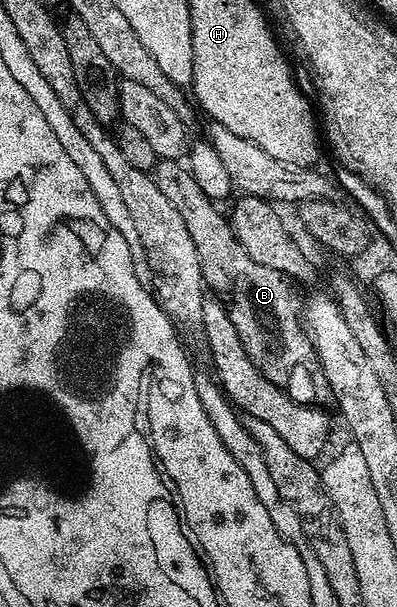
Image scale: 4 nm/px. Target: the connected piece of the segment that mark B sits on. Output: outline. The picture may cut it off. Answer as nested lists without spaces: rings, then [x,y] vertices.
[[[173,158],[156,161],[153,177],[157,188],[161,188],[161,193],[173,203],[173,208],[177,208],[181,220],[185,220],[185,228],[189,228],[189,236],[193,236],[193,244],[197,244],[197,256],[201,260],[201,272],[206,289],[222,300],[229,320],[233,320],[233,328],[237,328],[237,332],[241,336],[241,344],[245,348],[249,360],[253,360],[253,364],[265,376],[265,380],[269,380],[277,388],[285,391],[294,402],[322,403],[322,398],[326,399],[329,394],[327,377],[320,370],[315,350],[311,347],[311,342],[307,339],[303,329],[301,294],[299,298],[298,292],[294,290],[296,287],[293,285],[292,279],[273,268],[265,268],[265,264],[257,264],[257,260],[253,260],[249,256],[249,252],[245,252],[245,248],[241,248],[224,211],[222,214],[219,211],[222,209],[216,208],[211,198],[205,196],[205,192],[201,192],[197,180],[193,180],[191,171],[182,161]]]

